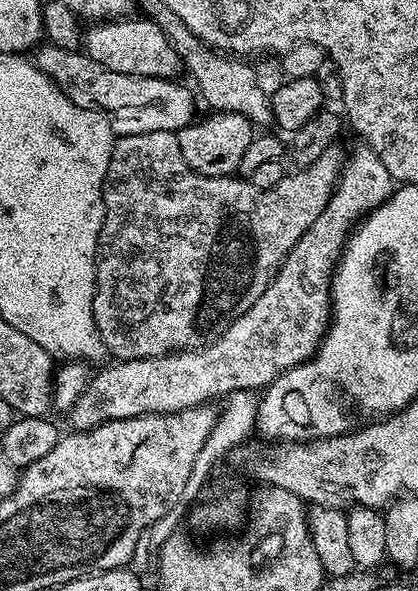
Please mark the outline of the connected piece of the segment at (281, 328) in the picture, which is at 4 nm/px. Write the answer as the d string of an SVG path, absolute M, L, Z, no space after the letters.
M358 145L349 151L349 158L344 162L343 172L335 185L335 192L329 197L321 217L305 229L305 233L289 249L279 271L271 278L271 283L253 301L253 305L241 317L233 320L217 339L212 339L205 347L192 347L190 351L172 351L169 355L158 355L148 359L125 359L108 362L108 367L96 370L87 383L87 388L77 397L69 412L71 427L77 431L88 431L100 427L109 421L121 421L129 417L142 415L168 415L181 409L196 407L201 403L215 401L215 398L228 396L232 391L258 392L265 389L277 377L289 369L308 362L319 348L327 324L331 318L331 276L333 268L356 223L386 201L395 190L396 180L391 178L389 169L366 145Z

